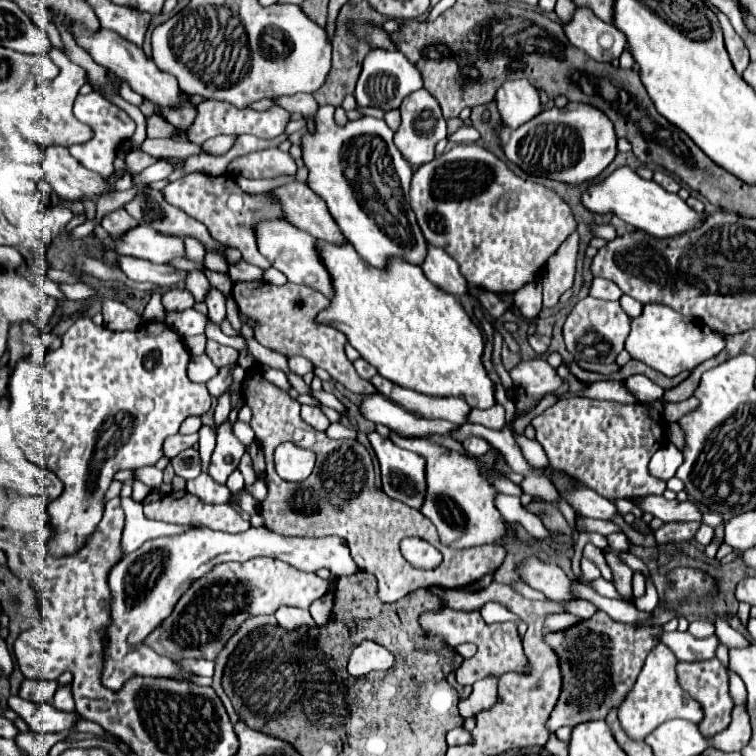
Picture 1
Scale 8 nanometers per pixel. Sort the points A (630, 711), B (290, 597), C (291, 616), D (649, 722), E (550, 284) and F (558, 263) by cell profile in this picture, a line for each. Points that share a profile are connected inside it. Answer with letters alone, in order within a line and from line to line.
A D
B
C
E F

